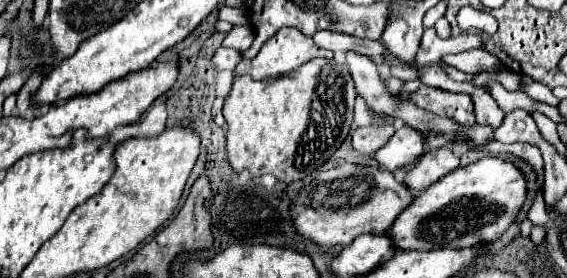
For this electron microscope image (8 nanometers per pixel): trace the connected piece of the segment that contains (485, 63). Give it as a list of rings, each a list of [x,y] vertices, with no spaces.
[[[472,49],[456,55],[444,55],[442,63],[464,73],[480,73],[480,71],[492,71],[500,61],[484,49]]]

